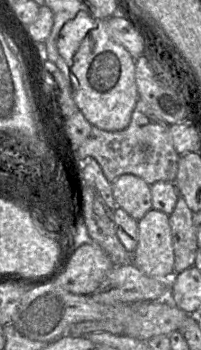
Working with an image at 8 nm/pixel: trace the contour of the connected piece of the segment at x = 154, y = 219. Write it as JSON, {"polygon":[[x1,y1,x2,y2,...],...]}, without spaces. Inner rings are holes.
{"polygon":[[151,209,138,221,138,241,132,263,153,278,173,272,174,252,169,215]]}

